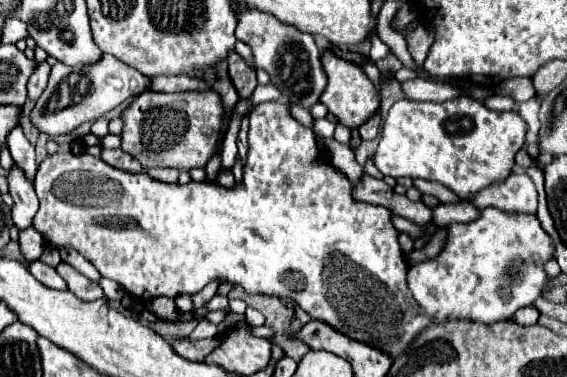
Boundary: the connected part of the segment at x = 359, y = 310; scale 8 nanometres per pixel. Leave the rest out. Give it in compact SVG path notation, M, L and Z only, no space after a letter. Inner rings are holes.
M284 102L258 104L250 112L250 128L248 130L252 130L252 134L248 136L250 150L248 150L248 162L244 166L244 186L234 186L230 190L222 188L220 184L210 184L210 182L188 182L186 186L164 184L164 182L152 180L146 172L128 174L118 168L112 168L112 166L104 164L102 158L94 158L90 154L74 156L68 150L54 152L38 166L36 194L40 198L40 210L34 216L34 228L42 234L44 242L52 248L60 248L60 246L76 248L102 276L112 278L114 282L118 282L124 290L128 290L132 296L136 296L142 302L150 302L156 296L176 298L178 294L196 294L210 280L220 278L220 280L228 280L230 284L242 286L250 294L268 294L268 296L292 300L314 320L326 322L328 326L346 334L348 338L364 342L380 352L386 352L390 358L400 356L400 352L408 350L408 344L412 344L412 340L416 340L416 336L428 326L428 320L424 320L424 312L420 312L420 308L416 308L416 302L412 300L412 294L410 294L410 288L406 282L408 262L406 262L406 256L398 242L398 230L392 224L392 212L388 212L388 208L384 208L384 206L364 204L364 202L356 202L352 198L350 180L332 168L332 164L318 150L314 132L310 128L304 128L298 120L292 118L288 104L284 104Z

